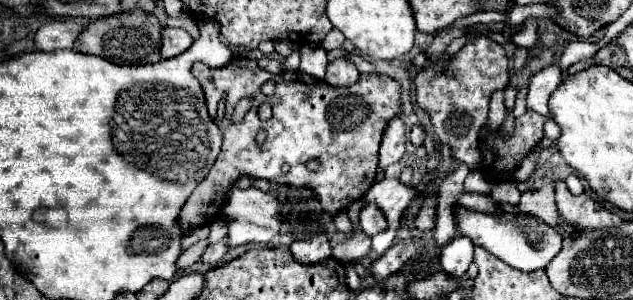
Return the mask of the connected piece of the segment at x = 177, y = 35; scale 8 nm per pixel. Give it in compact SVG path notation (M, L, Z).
M164 28L162 30L162 46L160 56L162 58L174 58L182 52L186 52L192 46L192 36L182 28Z

